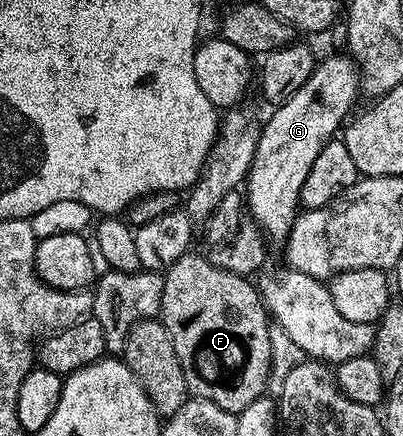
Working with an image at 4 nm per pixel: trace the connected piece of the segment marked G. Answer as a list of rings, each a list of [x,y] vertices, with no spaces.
[[[343,55],[320,58],[309,81],[305,81],[305,85],[301,85],[289,101],[274,108],[267,123],[265,119],[262,124],[257,153],[245,180],[245,207],[250,218],[251,215],[255,218],[252,219],[254,226],[272,244],[286,244],[291,226],[295,224],[295,216],[301,211],[301,185],[305,185],[305,177],[309,177],[309,169],[313,161],[317,161],[317,153],[321,153],[329,140],[336,138],[337,132],[352,114],[351,106],[355,98],[360,98],[359,68],[354,58]]]

